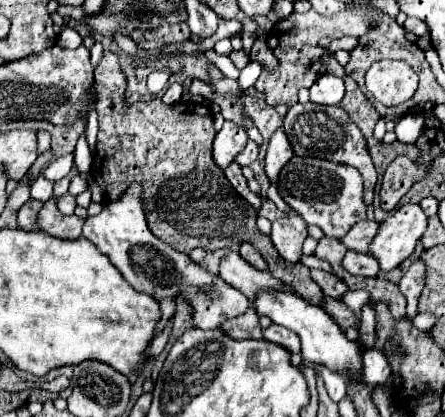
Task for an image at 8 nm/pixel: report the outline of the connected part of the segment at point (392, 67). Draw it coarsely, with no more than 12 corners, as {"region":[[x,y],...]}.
{"region":[[380,60],[366,90],[384,106],[406,102],[418,76],[406,62]]}

